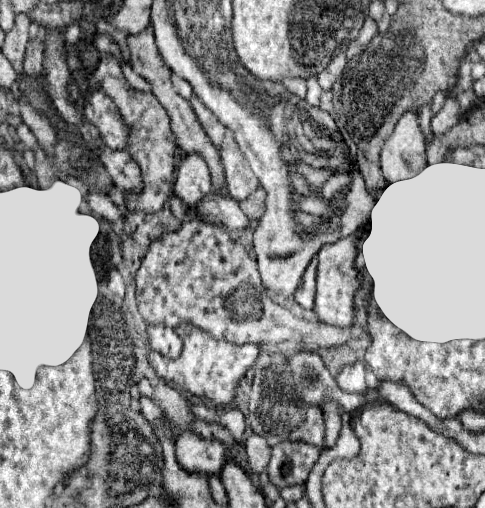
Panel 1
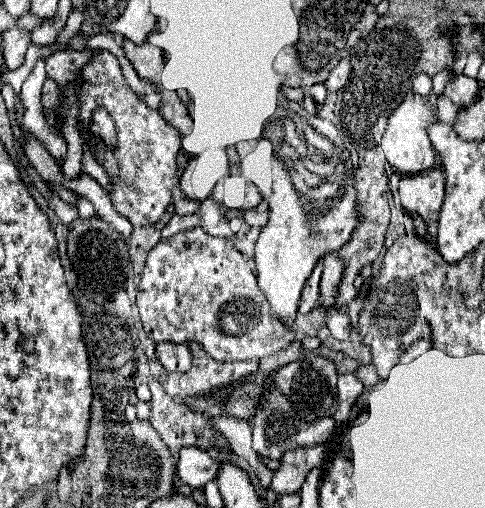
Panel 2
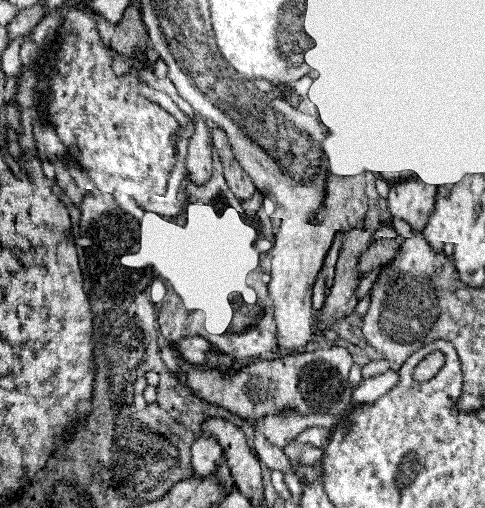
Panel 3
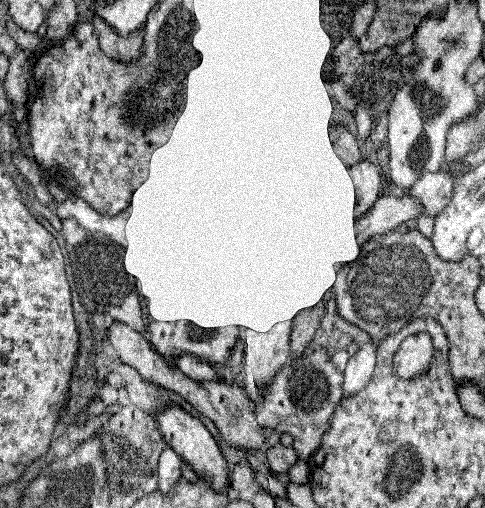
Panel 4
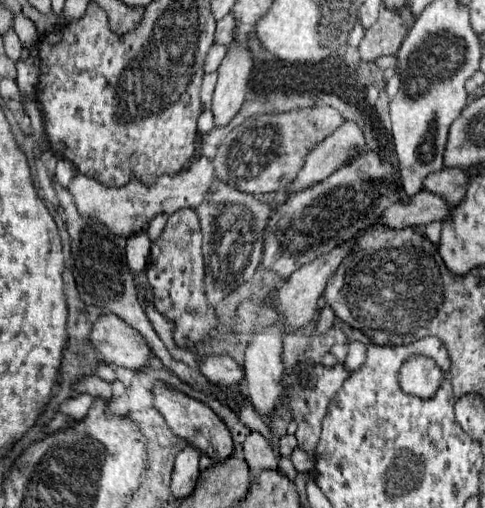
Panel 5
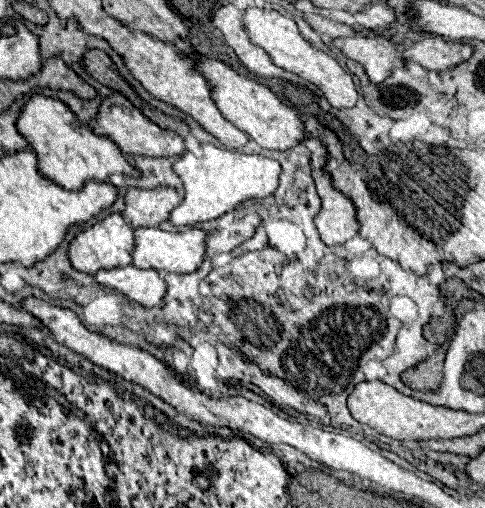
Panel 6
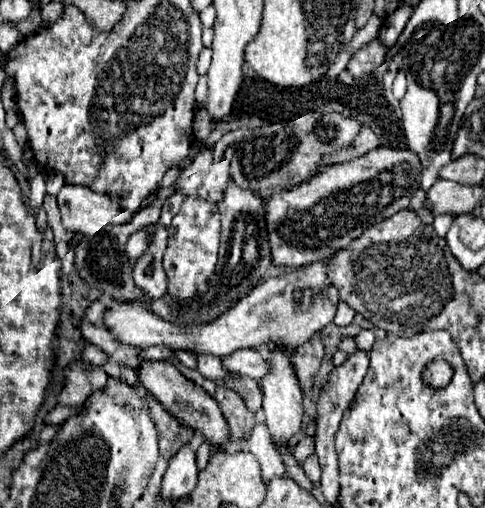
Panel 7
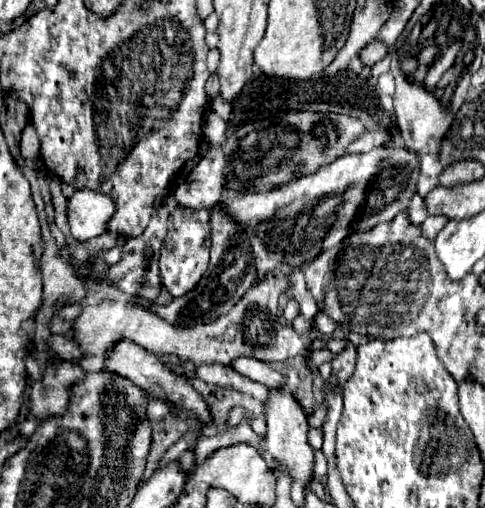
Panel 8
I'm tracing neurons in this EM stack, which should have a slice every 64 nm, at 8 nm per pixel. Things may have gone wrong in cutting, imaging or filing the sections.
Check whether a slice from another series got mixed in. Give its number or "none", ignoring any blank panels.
6

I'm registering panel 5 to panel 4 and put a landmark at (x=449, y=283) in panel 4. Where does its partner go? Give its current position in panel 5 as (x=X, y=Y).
(x=459, y=296)

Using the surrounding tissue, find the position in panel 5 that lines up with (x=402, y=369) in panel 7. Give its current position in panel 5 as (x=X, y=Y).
(x=388, y=375)

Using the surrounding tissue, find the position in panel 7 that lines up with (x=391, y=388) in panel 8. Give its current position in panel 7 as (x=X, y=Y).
(x=406, y=384)

